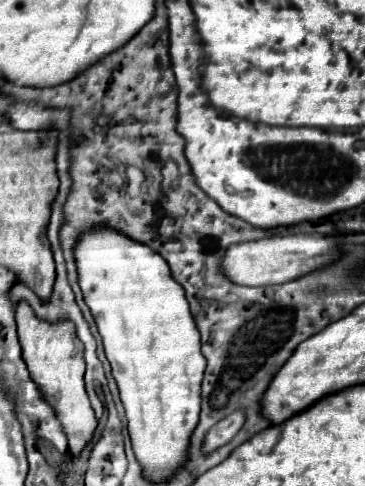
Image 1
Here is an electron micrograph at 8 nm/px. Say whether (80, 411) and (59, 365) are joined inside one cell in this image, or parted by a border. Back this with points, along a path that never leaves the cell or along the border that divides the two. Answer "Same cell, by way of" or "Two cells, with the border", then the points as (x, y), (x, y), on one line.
Same cell, by way of (68, 388)

